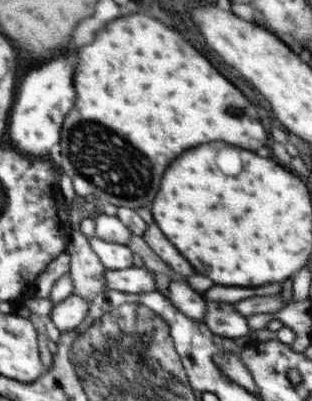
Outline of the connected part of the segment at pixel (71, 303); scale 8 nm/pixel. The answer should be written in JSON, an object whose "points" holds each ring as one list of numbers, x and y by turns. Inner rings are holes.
{"points":[[72,294,53,305,48,317,60,333,69,332,83,323,90,303,89,299]]}

